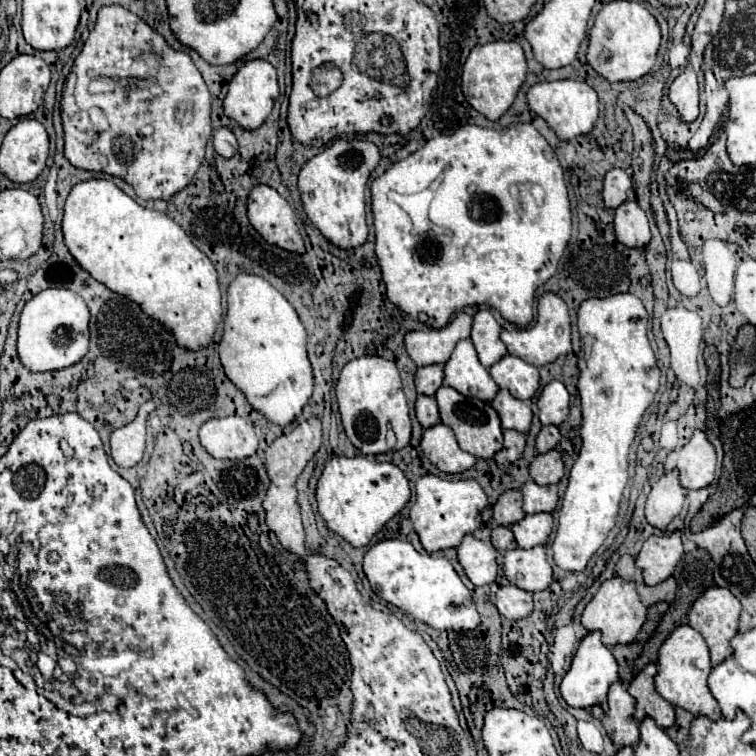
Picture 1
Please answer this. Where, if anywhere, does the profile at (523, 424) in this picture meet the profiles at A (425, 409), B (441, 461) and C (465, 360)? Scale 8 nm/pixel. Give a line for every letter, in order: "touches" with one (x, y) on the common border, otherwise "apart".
A: apart
B: apart
C: touches (495, 395)

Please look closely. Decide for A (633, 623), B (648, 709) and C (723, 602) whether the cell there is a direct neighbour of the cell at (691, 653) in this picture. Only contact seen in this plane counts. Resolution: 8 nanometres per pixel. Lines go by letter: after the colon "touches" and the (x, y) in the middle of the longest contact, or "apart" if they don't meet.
A: apart
B: touches (657, 689)
C: touches (705, 642)

